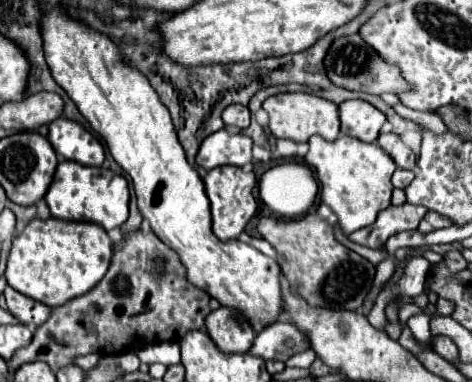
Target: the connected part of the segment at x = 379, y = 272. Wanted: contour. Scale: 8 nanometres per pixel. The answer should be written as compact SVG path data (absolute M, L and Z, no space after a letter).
M394 257L382 261L378 267L376 267L376 277L374 277L374 285L382 287L382 283L386 283L394 273Z

